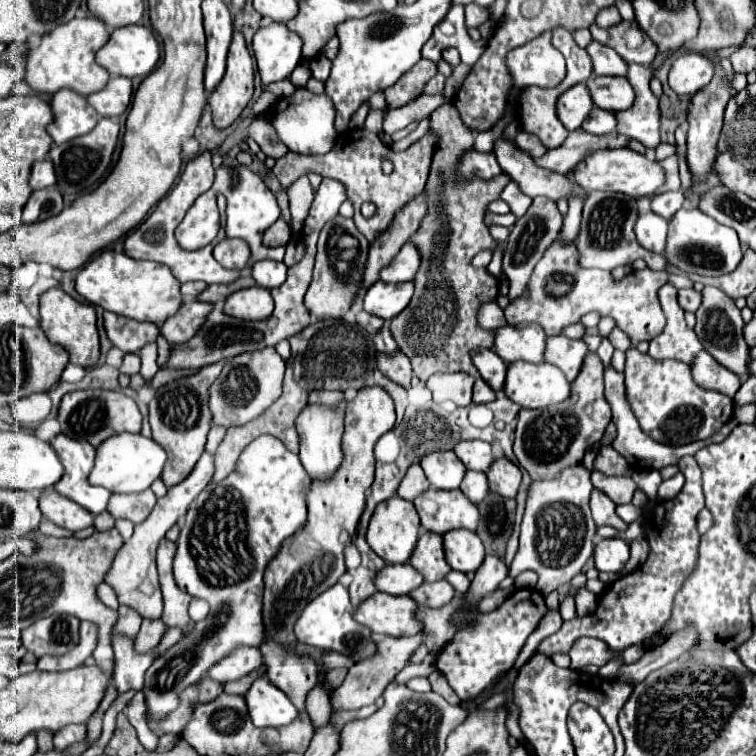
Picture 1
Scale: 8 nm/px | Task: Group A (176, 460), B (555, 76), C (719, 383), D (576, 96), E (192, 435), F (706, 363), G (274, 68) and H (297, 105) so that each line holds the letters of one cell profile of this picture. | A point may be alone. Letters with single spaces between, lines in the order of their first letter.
A E
B
C F
D
G
H

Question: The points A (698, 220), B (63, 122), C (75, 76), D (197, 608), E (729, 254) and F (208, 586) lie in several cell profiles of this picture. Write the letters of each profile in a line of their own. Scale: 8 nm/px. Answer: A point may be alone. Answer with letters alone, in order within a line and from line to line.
A E
B
C
D
F

